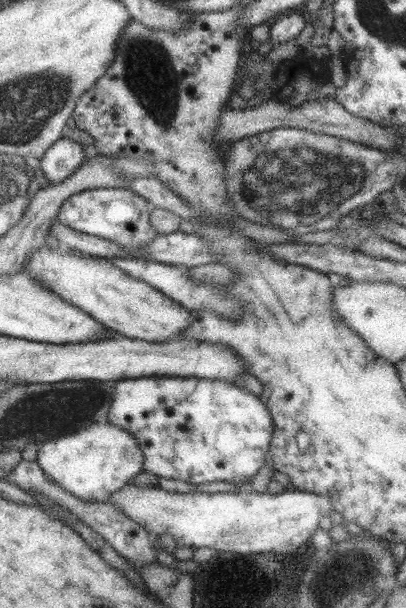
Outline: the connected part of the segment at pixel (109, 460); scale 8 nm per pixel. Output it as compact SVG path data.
M103 421L90 422L76 432L42 442L35 460L52 482L86 502L108 501L110 494L144 470L144 454L136 438L130 432Z

